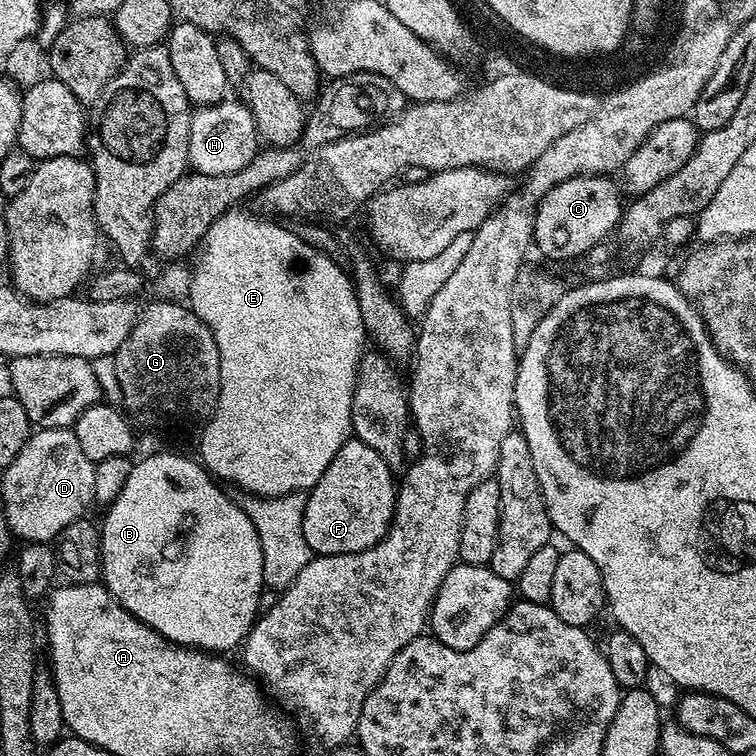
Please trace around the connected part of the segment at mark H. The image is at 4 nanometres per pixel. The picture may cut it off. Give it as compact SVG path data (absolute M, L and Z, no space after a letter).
M225 98L218 104L197 107L190 122L188 167L202 174L234 174L249 164L258 151L256 123L248 105L239 99Z

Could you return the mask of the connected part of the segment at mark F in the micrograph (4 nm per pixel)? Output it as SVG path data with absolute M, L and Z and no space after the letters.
M349 438L342 450L334 454L334 462L326 466L326 474L307 493L301 526L310 552L318 556L354 554L387 536L398 491L392 476L393 469L366 442Z

